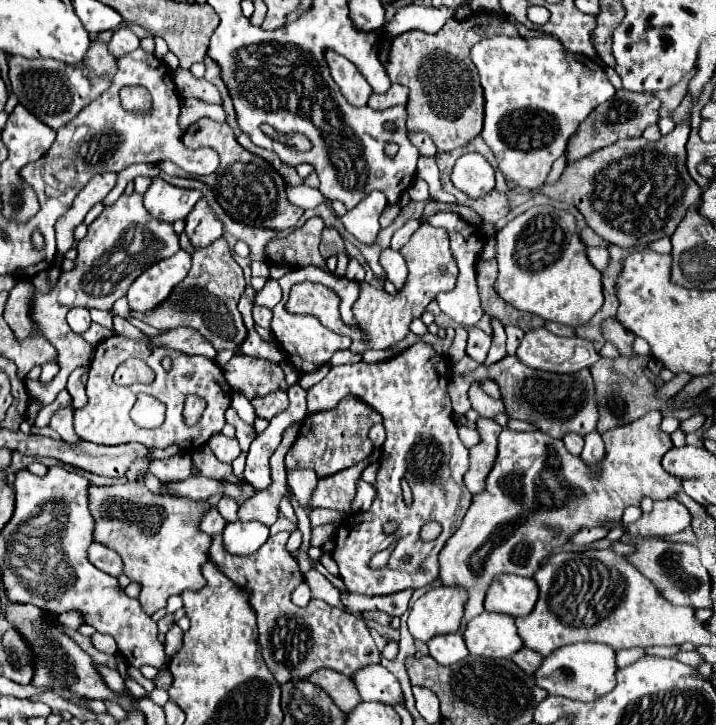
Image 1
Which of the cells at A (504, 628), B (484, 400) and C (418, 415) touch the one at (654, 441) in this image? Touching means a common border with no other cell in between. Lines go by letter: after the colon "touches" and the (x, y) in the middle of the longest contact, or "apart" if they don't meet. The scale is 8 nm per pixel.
A: touches (470, 620)
B: touches (500, 414)
C: touches (451, 536)

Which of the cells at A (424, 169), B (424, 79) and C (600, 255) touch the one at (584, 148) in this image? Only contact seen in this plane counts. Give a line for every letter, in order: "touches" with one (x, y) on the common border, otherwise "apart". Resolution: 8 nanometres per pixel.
A: apart
B: apart
C: apart

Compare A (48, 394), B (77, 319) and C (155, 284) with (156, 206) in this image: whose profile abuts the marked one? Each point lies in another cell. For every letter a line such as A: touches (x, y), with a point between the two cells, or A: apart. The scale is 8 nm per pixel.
A: touches (151, 214)
B: apart
C: apart

